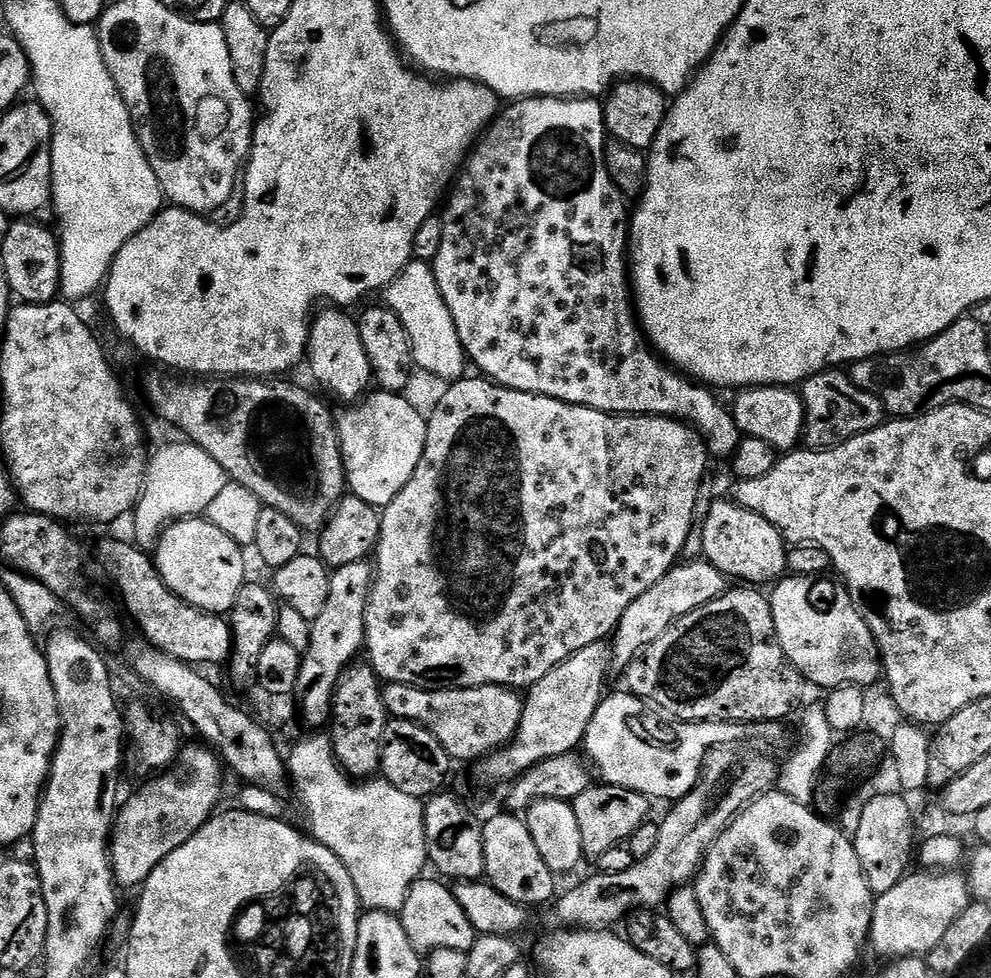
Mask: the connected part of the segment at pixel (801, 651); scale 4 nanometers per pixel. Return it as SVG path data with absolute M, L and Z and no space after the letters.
M788 574L771 589L776 637L786 658L809 685L817 684L823 690L844 688L847 684L867 686L879 681L880 647L856 609L852 593L835 579L824 579L828 578Z

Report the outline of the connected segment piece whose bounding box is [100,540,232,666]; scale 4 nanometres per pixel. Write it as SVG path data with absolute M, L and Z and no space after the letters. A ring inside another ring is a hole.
M104 540L100 544L100 560L109 578L116 583L129 618L140 627L144 635L141 637L152 647L165 652L170 658L178 658L183 664L193 666L223 665L231 656L231 623L223 615L203 612L178 598L178 594L174 594L166 582L162 582L153 557L147 551L132 542Z

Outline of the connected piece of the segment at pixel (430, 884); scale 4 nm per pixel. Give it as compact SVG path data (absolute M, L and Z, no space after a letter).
M433 879L416 880L412 883L410 894L406 894L406 902L398 914L405 928L406 938L420 954L427 954L434 950L458 950L467 954L476 941L478 935L476 928L470 922L470 918L466 918L466 910L458 906L453 889L447 883Z

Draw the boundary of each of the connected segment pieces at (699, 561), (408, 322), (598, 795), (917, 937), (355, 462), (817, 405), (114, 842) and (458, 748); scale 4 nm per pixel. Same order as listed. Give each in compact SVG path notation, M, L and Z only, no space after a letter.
M692 558L687 562L677 563L666 575L658 578L642 598L634 598L630 606L626 606L626 614L618 622L616 631L610 637L610 668L613 673L623 673L624 669L638 653L650 642L654 642L678 618L698 610L698 606L706 606L706 602L714 602L724 592L729 591L729 577L723 576L716 567L703 558Z
M413 259L403 268L399 277L384 290L385 305L391 309L406 328L411 342L413 363L421 370L447 382L463 377L466 357L458 338L457 327L438 290L435 269L427 262Z
M603 782L582 790L578 798L570 801L574 818L578 818L578 831L581 835L581 848L585 857L599 858L606 850L621 847L649 819L649 797L641 792L619 788Z
M920 870L917 876L912 875L905 875L894 890L879 893L872 905L872 925L867 943L878 955L885 956L883 959L888 962L905 960L907 956L927 957L928 952L942 942L946 930L950 930L950 922L954 922L954 918L958 918L958 914L962 914L970 903L968 883L959 871Z
M379 390L365 395L345 412L348 413L344 417L339 417L338 431L347 487L351 495L362 498L362 502L373 504L377 510L383 510L390 502L394 502L394 498L398 498L402 486L414 478L414 470L418 470L418 462L422 462L422 450L426 446L428 421L405 402L400 394Z
M840 370L819 372L816 376L804 381L802 401L804 404L803 443L812 450L827 450L846 442L855 436L866 434L878 425L885 423L884 403L874 394L866 394L854 386L851 375L844 376Z
M185 743L181 747L174 763L167 770L151 777L149 784L144 784L128 801L123 801L122 807L117 811L116 819L112 821L112 835L110 837L110 859L112 861L112 874L115 883L121 889L139 889L150 874L160 865L178 846L190 842L194 834L207 820L212 819L217 811L216 803L220 800L220 791L224 788L225 769L222 761L211 748L203 743Z
M388 684L383 689L384 704L393 720L409 720L420 724L446 750L453 761L479 762L498 751L516 737L522 722L524 702L519 691L500 684L487 684L477 688L419 688L405 684Z

